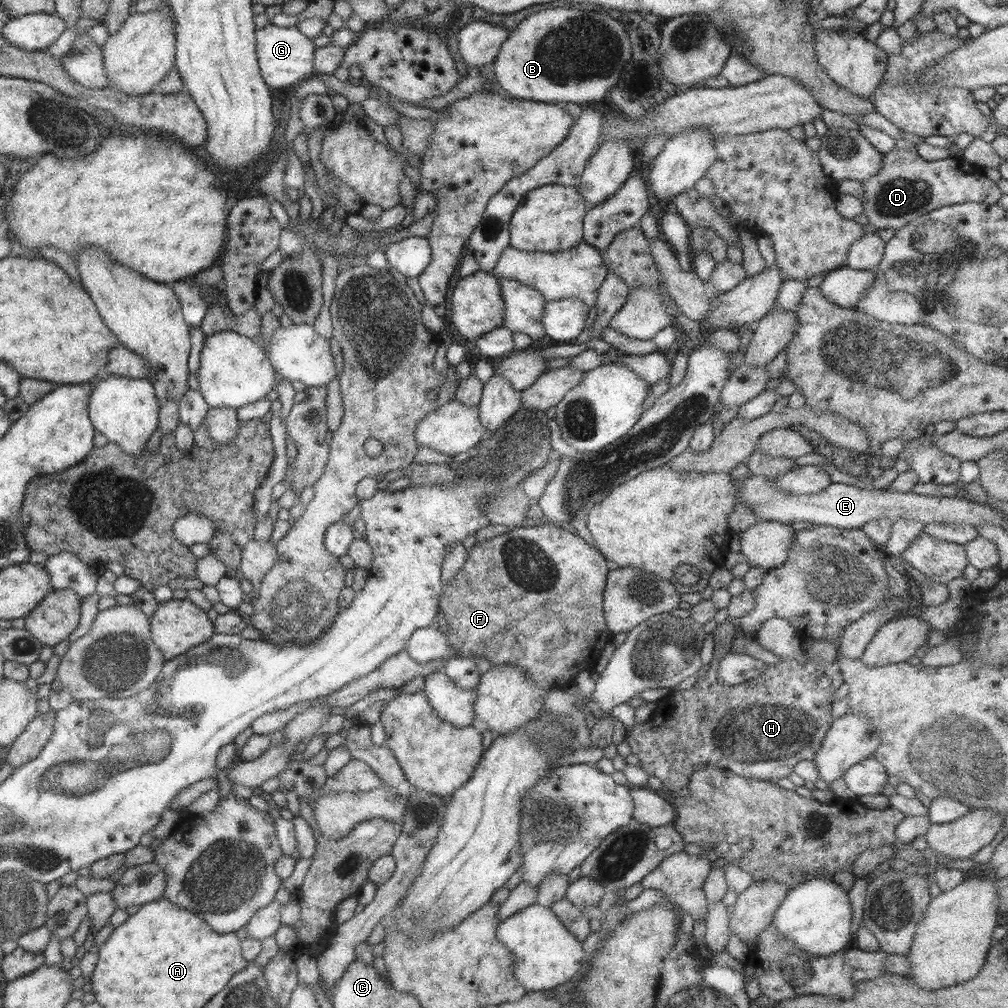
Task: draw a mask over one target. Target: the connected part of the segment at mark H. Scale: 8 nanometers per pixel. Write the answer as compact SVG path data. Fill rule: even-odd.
M725 622L718 624L713 632L715 640L714 660L712 660L712 664L710 664L710 668L708 669L704 679L699 678L697 683L690 689L682 690L677 693L673 692L668 697L661 699L658 702L657 711L655 711L647 721L636 723L632 729L632 733L626 737L626 740L631 746L631 753L635 754L635 756L639 758L642 768L649 774L649 776L657 776L663 782L663 785L670 790L679 791L681 788L686 787L692 773L695 771L695 768L700 766L702 763L729 770L738 776L743 776L748 779L776 781L779 778L787 777L793 772L795 764L798 764L801 760L813 760L816 753L820 750L824 737L835 719L832 717L832 699L838 688L840 688L844 682L838 661L833 661L831 664L827 665L821 665L821 662L816 659L808 659L807 662L802 665L794 658L783 658L778 663L769 664L768 667L764 668L760 675L755 676L753 679L747 680L742 684L728 686L719 681L718 671L720 661L722 660L722 652L728 652L728 642L730 642L730 634L732 632L733 629L731 623ZM822 675L826 675L830 680L832 680L832 685L827 689L818 687L818 683L816 682L818 677Z

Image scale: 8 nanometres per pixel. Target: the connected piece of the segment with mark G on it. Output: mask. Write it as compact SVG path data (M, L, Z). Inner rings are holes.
M271 23L262 28L255 29L256 54L260 67L260 74L264 82L273 91L280 91L287 86L300 83L313 76L314 70L314 45L312 39L302 35L296 26L278 27Z

